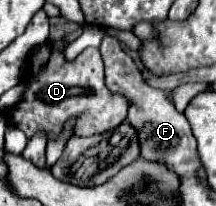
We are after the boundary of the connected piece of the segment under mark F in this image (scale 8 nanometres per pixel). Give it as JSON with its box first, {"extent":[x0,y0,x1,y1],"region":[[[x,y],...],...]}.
{"extent":[100,37,200,177],"region":[[[104,37],[100,43],[100,53],[102,53],[102,61],[104,61],[106,87],[112,93],[122,93],[128,99],[132,99],[128,119],[130,119],[130,123],[134,123],[134,129],[138,131],[138,137],[142,139],[142,157],[150,159],[150,161],[164,161],[172,171],[178,171],[178,175],[192,177],[196,173],[196,169],[200,167],[200,159],[198,159],[196,139],[192,135],[188,119],[176,111],[174,103],[166,97],[164,91],[152,89],[142,81],[138,67],[122,51],[118,39]]]}

